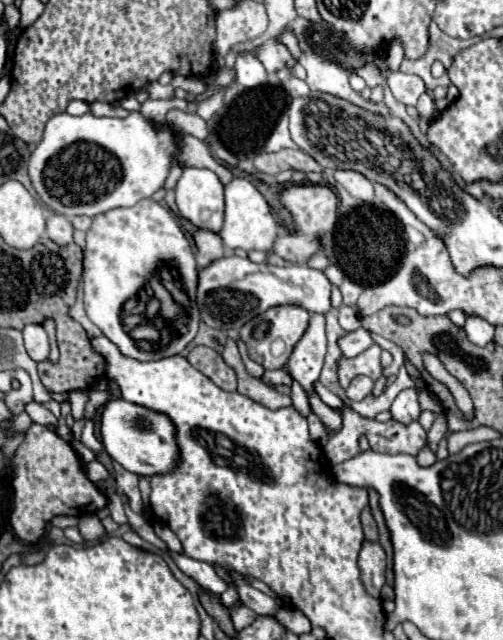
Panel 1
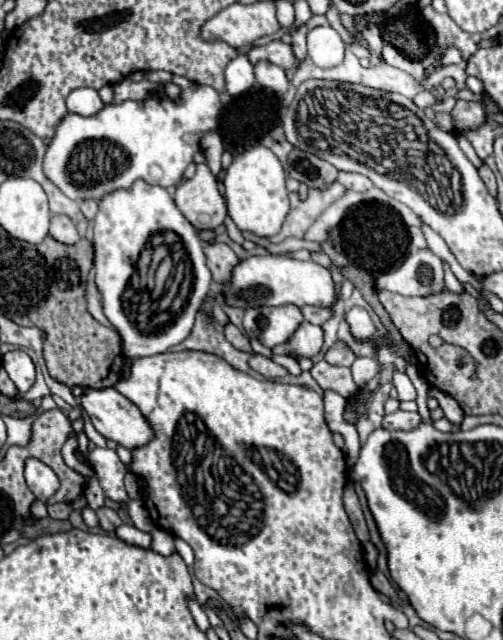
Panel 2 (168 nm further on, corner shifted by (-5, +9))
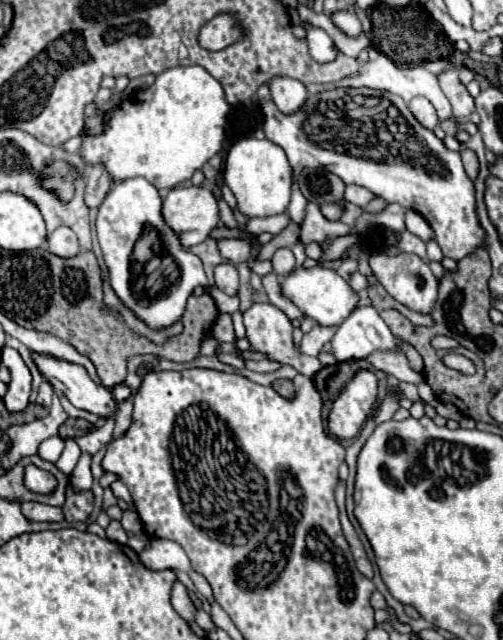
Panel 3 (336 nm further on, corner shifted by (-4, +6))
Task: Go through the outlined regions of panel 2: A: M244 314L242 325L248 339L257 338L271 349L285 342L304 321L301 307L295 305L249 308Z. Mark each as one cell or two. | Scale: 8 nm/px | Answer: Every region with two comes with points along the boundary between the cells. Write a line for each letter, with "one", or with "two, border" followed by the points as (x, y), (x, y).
A: one

